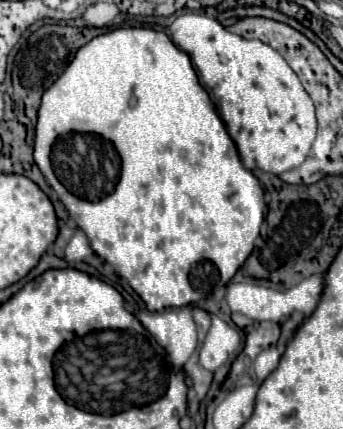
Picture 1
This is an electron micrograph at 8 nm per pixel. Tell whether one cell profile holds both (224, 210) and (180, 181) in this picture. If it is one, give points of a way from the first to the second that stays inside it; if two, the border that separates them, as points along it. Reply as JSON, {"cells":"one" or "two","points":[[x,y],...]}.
{"cells":"one","points":[[203,193]]}

